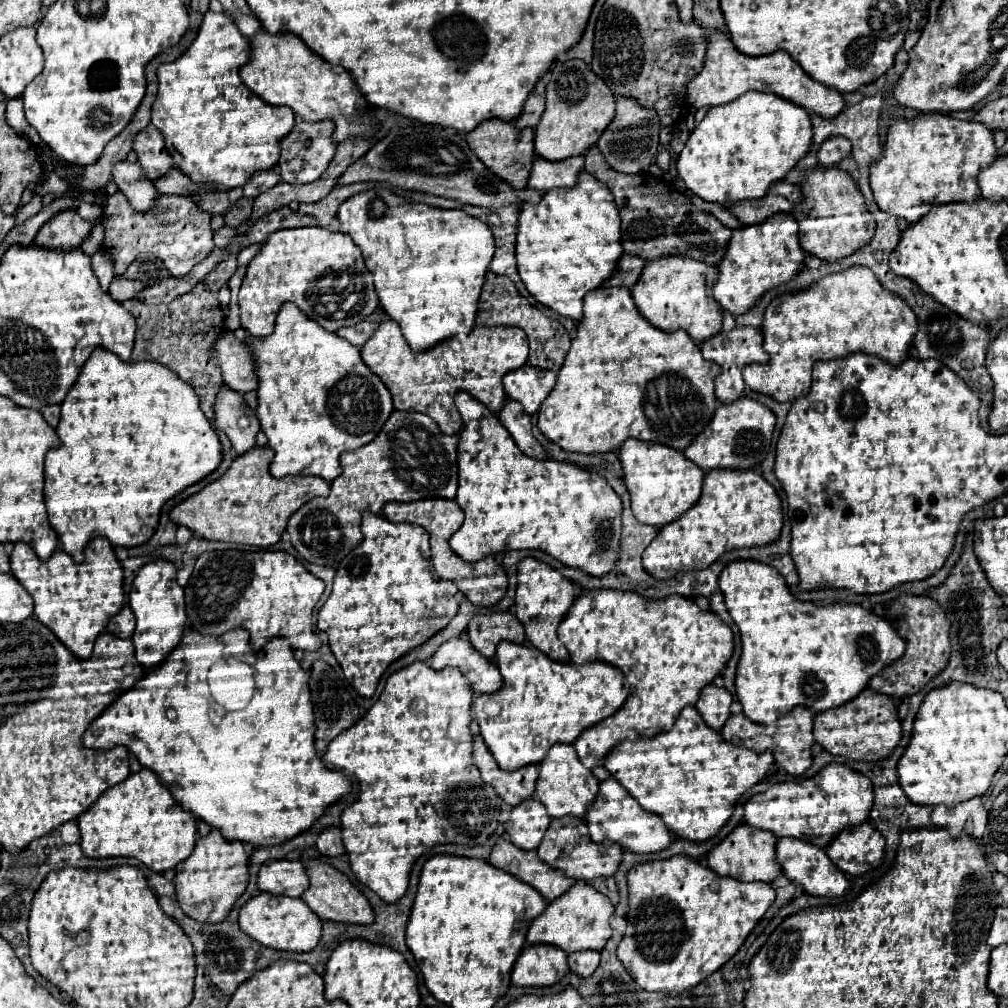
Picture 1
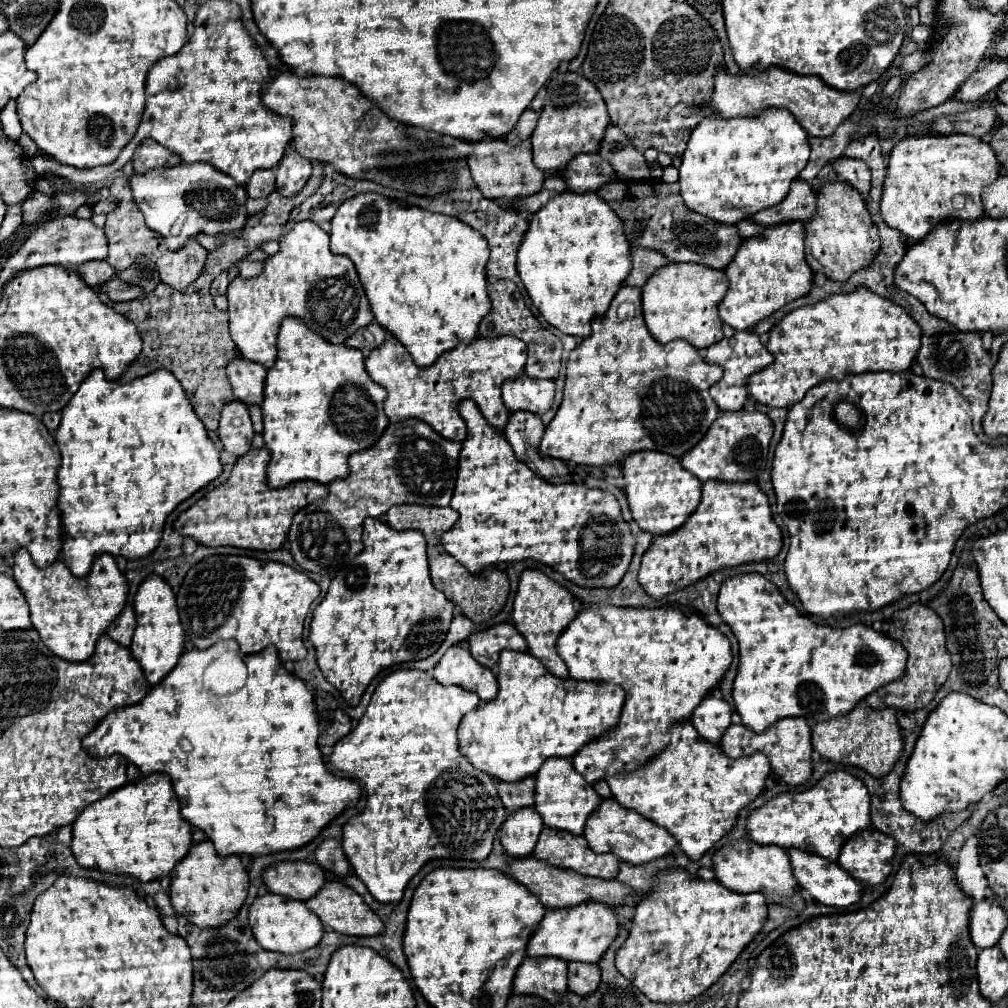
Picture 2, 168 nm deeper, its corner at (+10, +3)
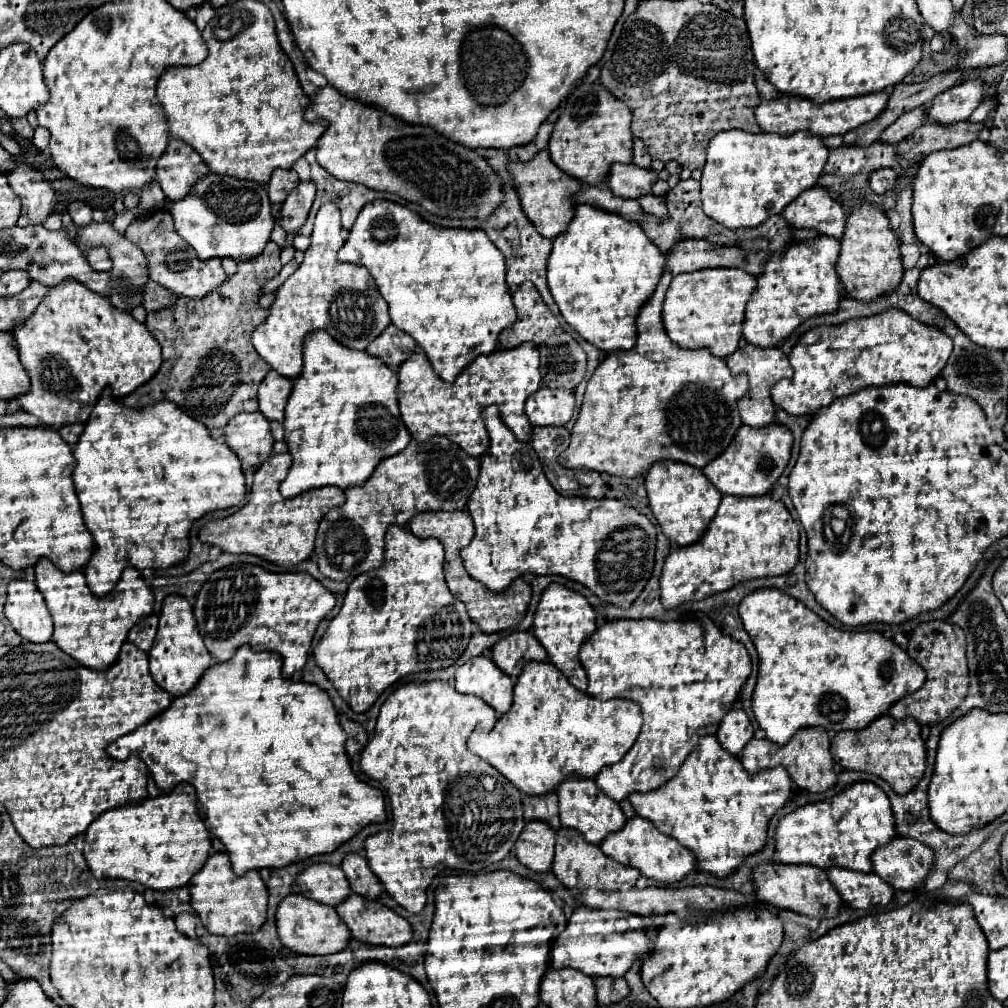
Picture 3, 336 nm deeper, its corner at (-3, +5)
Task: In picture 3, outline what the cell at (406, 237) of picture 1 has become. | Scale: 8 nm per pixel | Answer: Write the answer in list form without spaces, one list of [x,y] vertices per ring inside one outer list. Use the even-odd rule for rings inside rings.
[[[376,200],[360,210],[346,244],[338,252],[338,260],[368,268],[390,308],[392,324],[418,342],[434,370],[446,382],[454,382],[474,358],[492,354],[498,346],[500,332],[516,322],[502,252],[490,242],[490,238],[486,238],[486,234],[482,234],[482,230],[440,228],[422,220],[406,206]]]

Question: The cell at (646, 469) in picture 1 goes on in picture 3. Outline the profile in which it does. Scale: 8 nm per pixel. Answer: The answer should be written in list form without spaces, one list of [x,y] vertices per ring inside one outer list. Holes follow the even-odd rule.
[[[656,462],[650,468],[650,474],[646,474],[646,492],[652,514],[656,516],[664,536],[676,546],[696,544],[706,532],[710,520],[716,516],[718,504],[722,500],[722,494],[718,494],[702,470],[682,462]]]

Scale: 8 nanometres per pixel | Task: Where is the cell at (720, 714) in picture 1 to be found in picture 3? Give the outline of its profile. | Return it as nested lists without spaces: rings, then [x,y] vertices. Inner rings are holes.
[[[740,708],[730,710],[726,718],[722,718],[716,738],[724,750],[728,750],[732,756],[738,756],[742,748],[754,738],[754,728],[750,726],[746,712]]]

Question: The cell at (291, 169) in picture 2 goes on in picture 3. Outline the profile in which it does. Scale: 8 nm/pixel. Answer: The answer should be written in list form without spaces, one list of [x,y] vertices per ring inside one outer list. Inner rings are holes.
[[[310,180],[300,182],[298,188],[290,192],[290,196],[280,208],[280,226],[284,228],[284,232],[294,232],[294,234],[300,232],[312,208],[314,194],[316,194],[316,188]]]

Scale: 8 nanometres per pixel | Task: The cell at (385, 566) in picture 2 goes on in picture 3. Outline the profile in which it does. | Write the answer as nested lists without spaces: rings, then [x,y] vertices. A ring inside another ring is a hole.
[[[390,526],[386,532],[384,566],[360,574],[350,584],[340,614],[330,620],[324,638],[314,648],[314,662],[354,712],[366,712],[376,698],[400,678],[416,672],[448,668],[464,654],[476,624],[470,620],[466,606],[450,594],[442,566],[444,550],[438,540],[420,540],[406,528]]]

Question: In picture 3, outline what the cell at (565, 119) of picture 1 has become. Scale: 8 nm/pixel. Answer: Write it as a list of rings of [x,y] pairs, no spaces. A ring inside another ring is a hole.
[[[580,82],[566,98],[562,112],[564,114],[554,124],[552,140],[548,146],[550,158],[560,170],[584,184],[598,186],[606,180],[614,162],[632,162],[632,112],[622,100],[608,94],[604,86]]]

